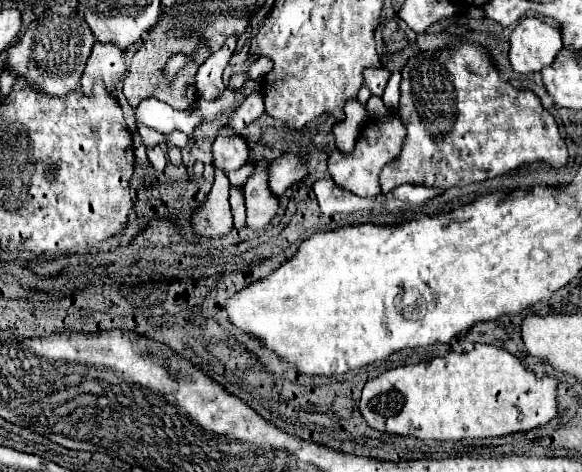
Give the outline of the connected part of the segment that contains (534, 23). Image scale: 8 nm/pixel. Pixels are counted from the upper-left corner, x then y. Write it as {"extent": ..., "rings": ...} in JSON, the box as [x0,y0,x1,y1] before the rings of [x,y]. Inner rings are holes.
{"extent":[510,17,562,75],"rings":[[[538,17],[520,19],[510,35],[510,65],[520,75],[530,75],[550,65],[562,49],[560,31]]]}

